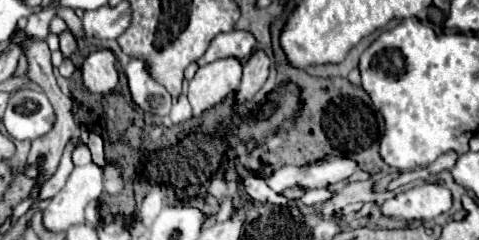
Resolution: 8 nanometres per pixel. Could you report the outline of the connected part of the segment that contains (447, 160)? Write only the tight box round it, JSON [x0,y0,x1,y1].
[425,152,457,176]

